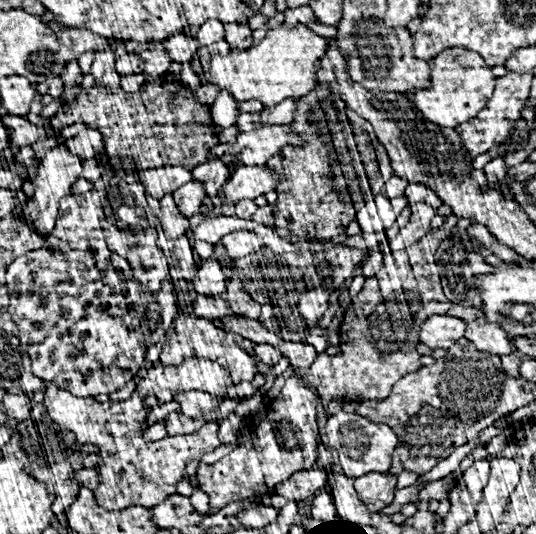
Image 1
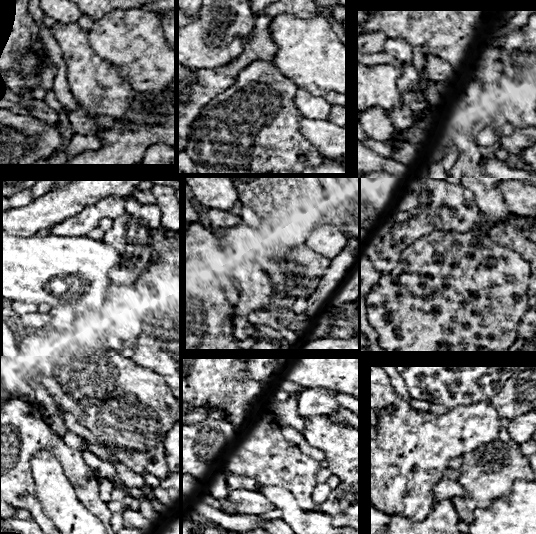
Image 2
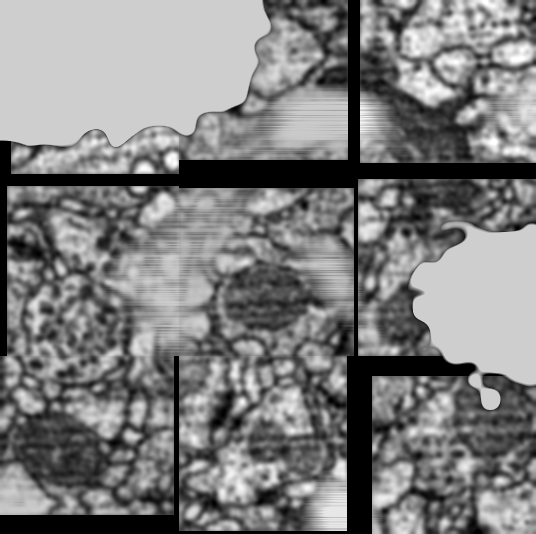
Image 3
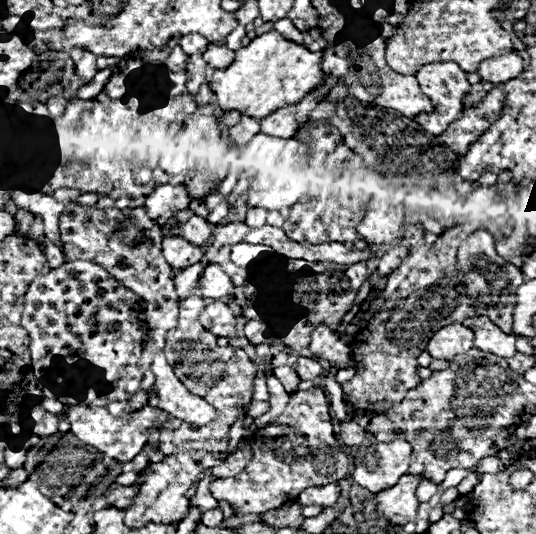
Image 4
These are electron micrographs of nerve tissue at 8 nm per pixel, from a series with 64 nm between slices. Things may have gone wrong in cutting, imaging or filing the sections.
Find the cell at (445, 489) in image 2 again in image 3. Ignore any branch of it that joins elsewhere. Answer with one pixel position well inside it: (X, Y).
(114, 474)

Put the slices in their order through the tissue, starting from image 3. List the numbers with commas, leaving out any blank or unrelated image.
3, 4, 1, 2

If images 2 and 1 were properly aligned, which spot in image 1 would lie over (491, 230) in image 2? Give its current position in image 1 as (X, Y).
(40, 236)

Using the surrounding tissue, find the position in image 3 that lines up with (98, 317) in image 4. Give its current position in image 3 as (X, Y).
(92, 324)

